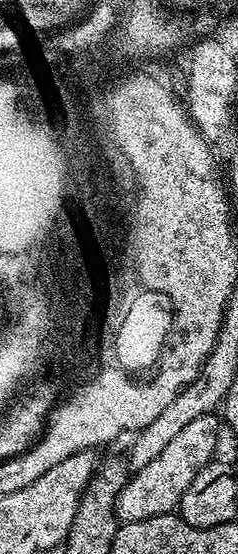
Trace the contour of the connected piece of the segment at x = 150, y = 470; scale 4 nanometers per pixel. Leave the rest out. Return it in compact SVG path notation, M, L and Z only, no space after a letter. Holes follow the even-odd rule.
M218 415L201 416L187 426L163 450L157 458L143 469L136 471L132 480L122 485L115 500L116 521L132 524L148 520L154 516L174 513L179 507L179 499L189 490L193 478L201 469L210 464L216 455L215 447L219 444L221 420ZM215 452L215 453L214 453Z

